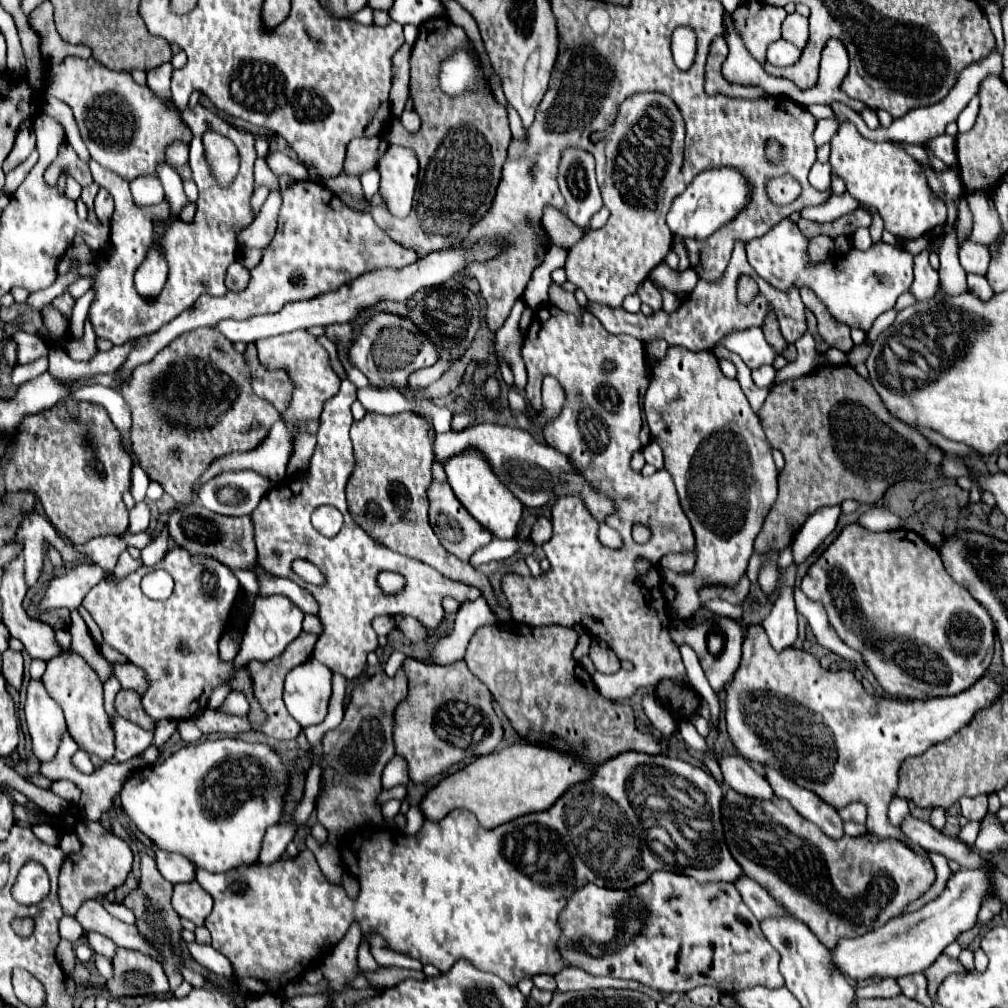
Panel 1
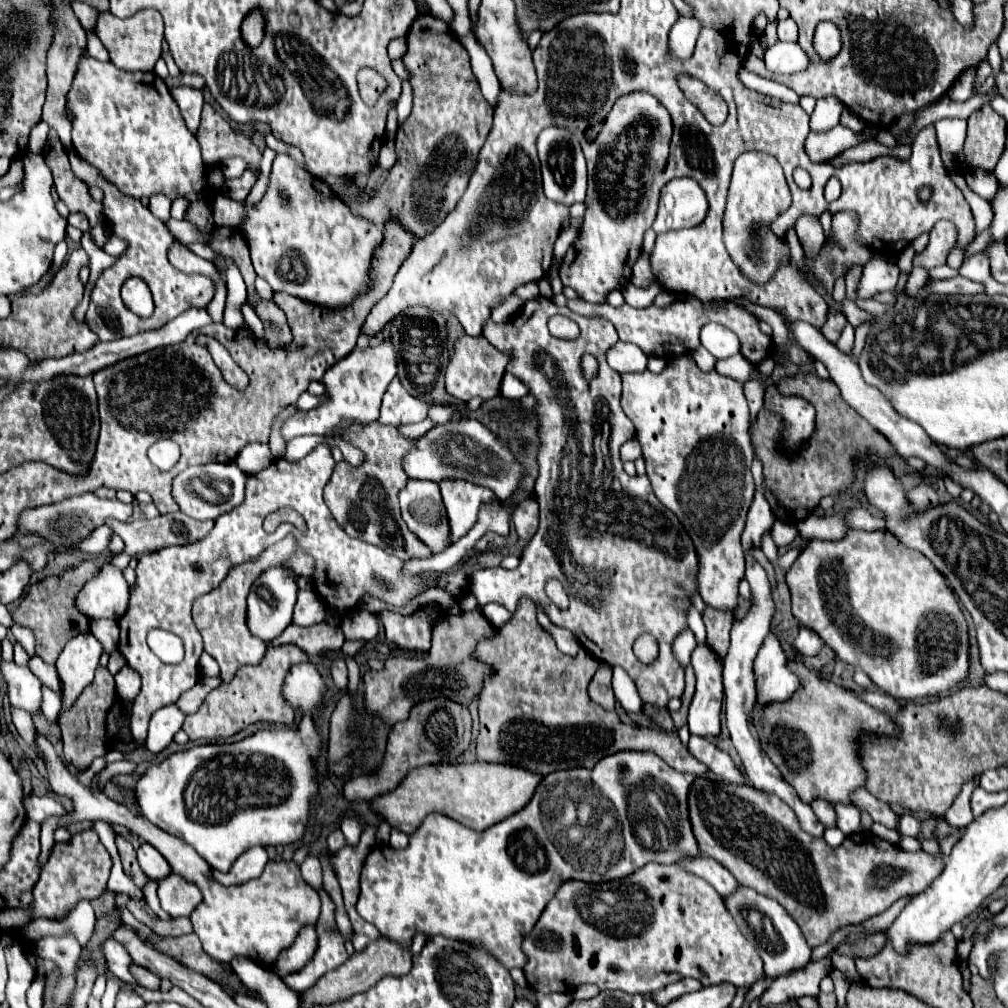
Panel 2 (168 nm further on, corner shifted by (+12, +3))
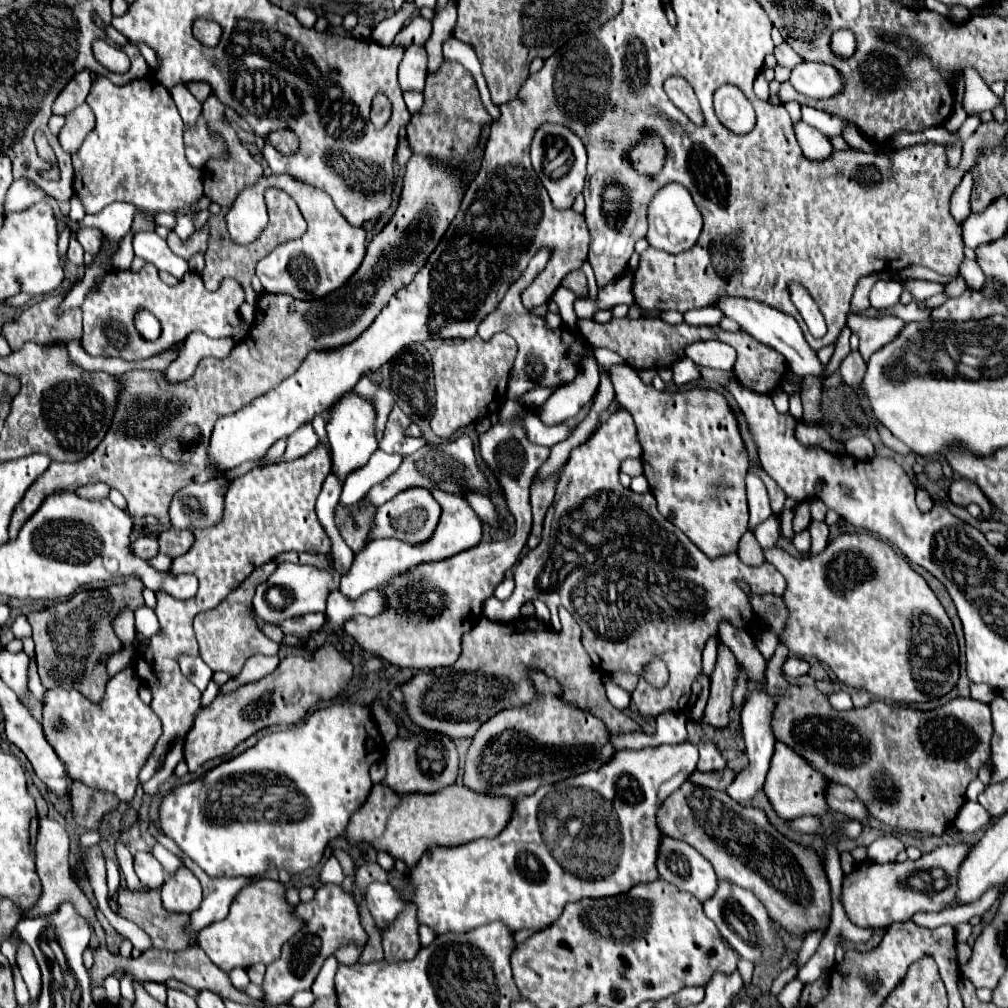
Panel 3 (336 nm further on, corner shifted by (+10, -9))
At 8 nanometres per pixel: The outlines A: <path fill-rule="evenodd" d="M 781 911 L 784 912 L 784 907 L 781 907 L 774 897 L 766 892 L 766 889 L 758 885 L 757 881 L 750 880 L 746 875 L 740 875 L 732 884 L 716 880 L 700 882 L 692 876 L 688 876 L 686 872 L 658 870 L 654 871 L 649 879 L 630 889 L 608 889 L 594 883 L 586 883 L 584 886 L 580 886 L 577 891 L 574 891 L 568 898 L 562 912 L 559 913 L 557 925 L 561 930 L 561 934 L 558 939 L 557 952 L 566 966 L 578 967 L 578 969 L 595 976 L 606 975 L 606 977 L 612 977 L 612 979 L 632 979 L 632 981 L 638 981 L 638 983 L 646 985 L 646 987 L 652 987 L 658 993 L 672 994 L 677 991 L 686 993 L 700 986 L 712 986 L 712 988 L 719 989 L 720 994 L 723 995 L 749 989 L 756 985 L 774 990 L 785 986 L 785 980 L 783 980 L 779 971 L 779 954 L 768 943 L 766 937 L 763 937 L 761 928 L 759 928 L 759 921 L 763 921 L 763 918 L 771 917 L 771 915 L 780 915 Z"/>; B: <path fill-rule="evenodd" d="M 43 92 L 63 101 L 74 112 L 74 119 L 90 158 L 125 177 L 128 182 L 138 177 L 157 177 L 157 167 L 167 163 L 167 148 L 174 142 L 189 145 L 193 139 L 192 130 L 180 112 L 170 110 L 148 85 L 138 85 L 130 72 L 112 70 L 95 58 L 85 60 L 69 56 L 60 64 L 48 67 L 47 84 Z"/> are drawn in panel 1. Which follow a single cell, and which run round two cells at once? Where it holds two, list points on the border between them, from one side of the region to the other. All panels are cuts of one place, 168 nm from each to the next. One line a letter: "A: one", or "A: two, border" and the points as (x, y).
A: two, border (734, 884), (733, 886), (741, 900), (759, 920)
B: one

